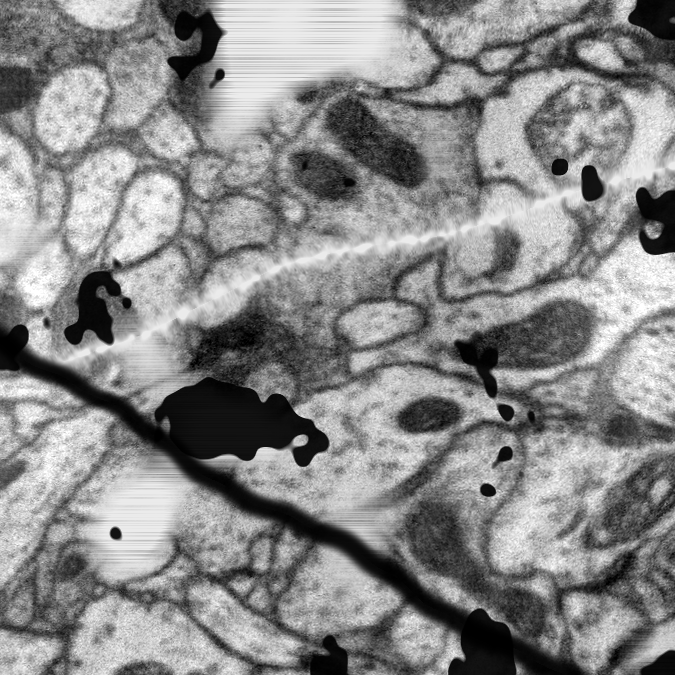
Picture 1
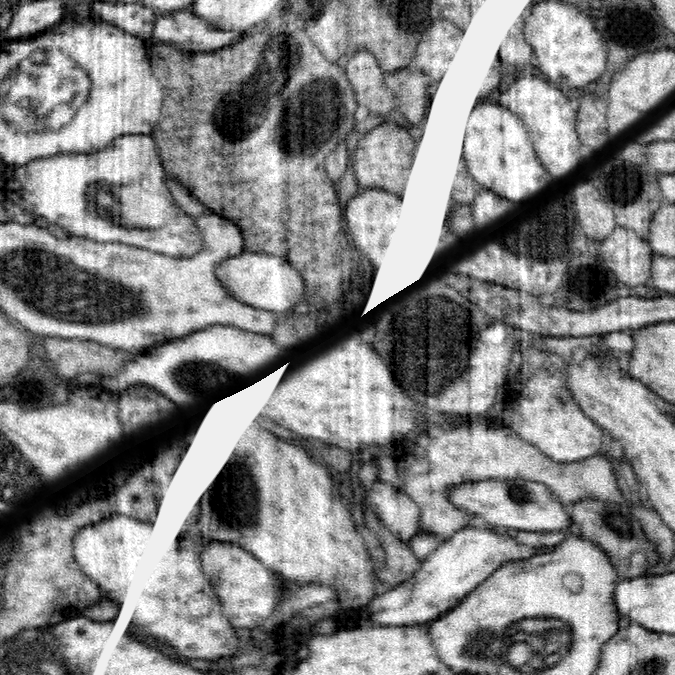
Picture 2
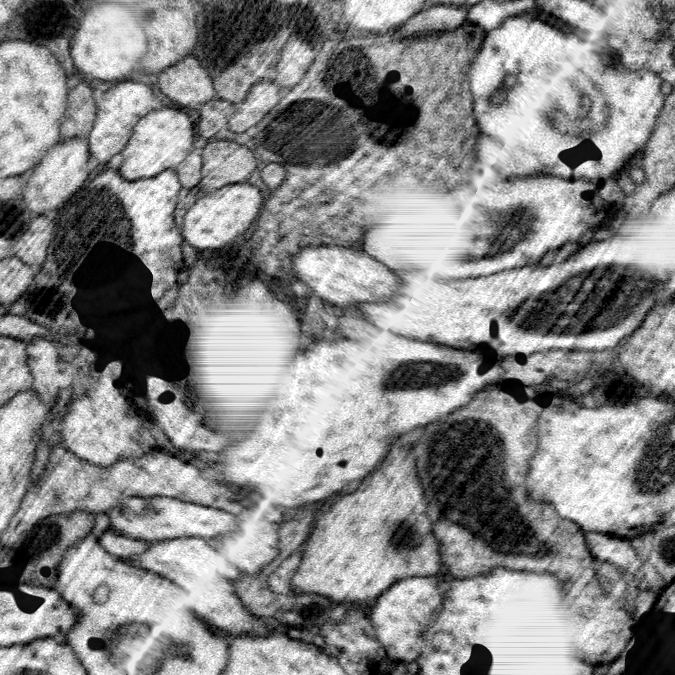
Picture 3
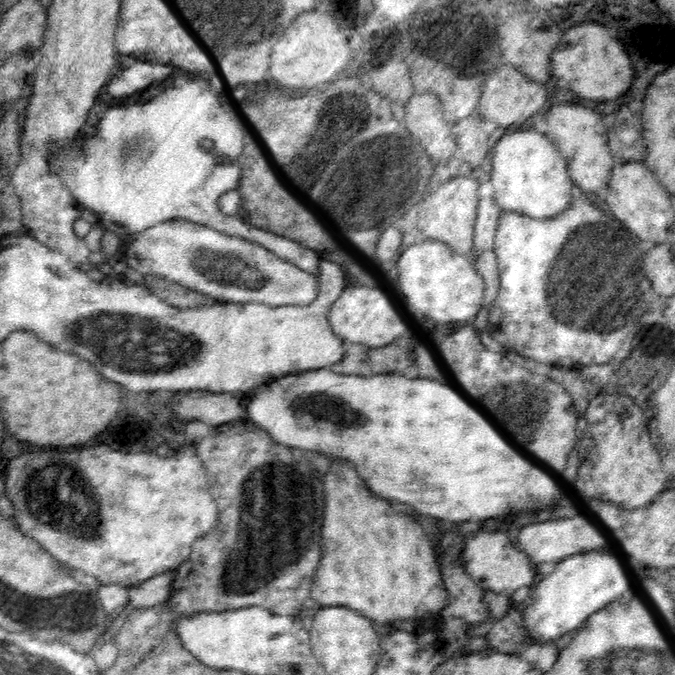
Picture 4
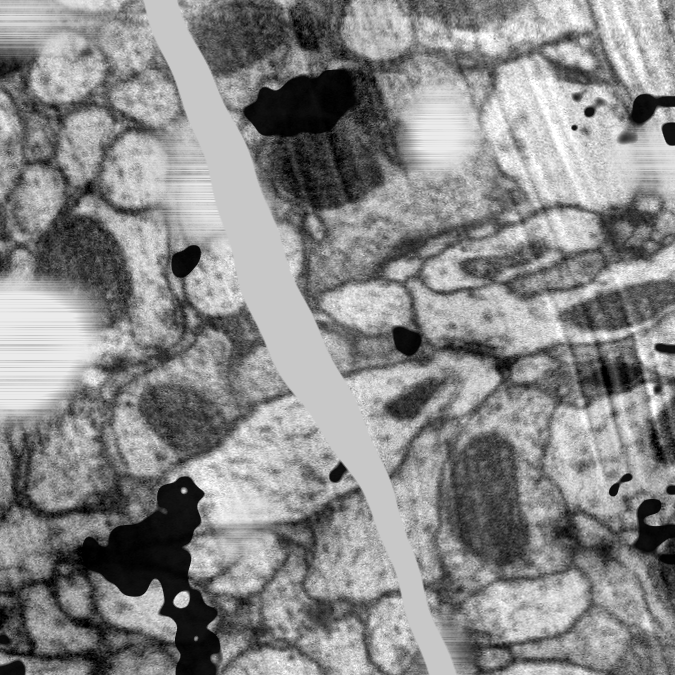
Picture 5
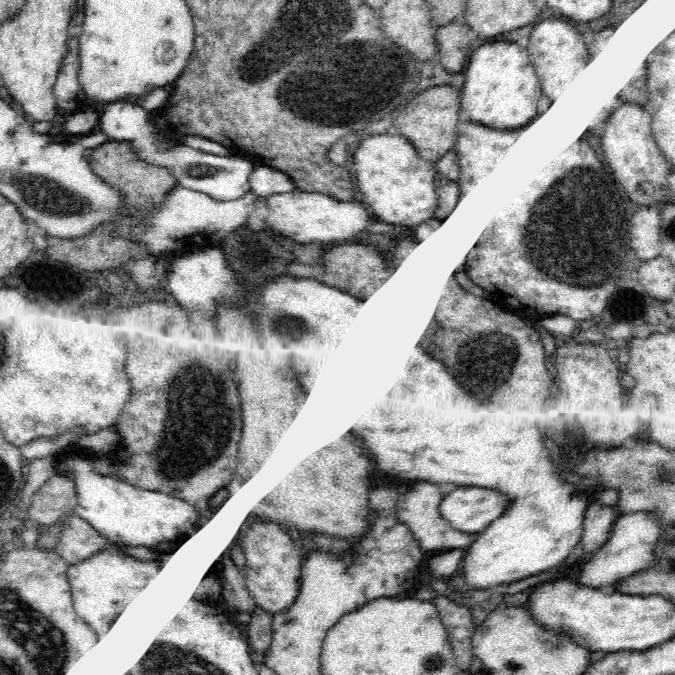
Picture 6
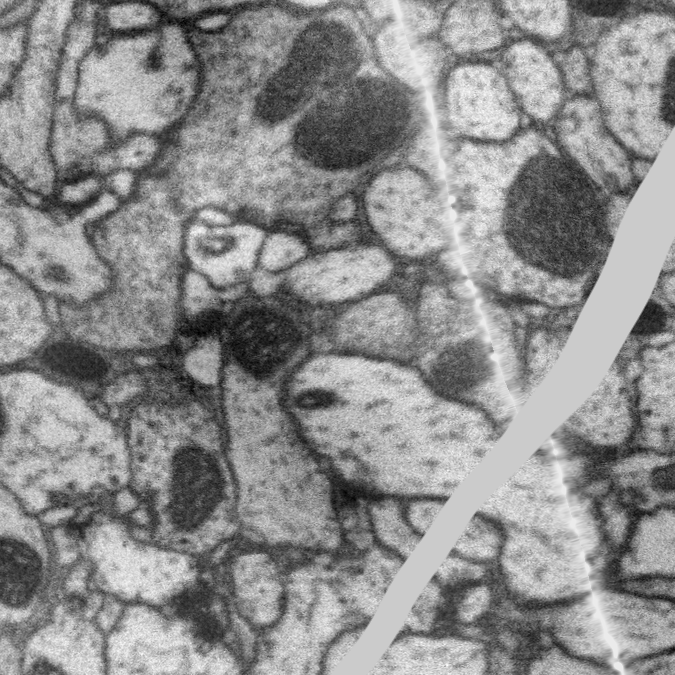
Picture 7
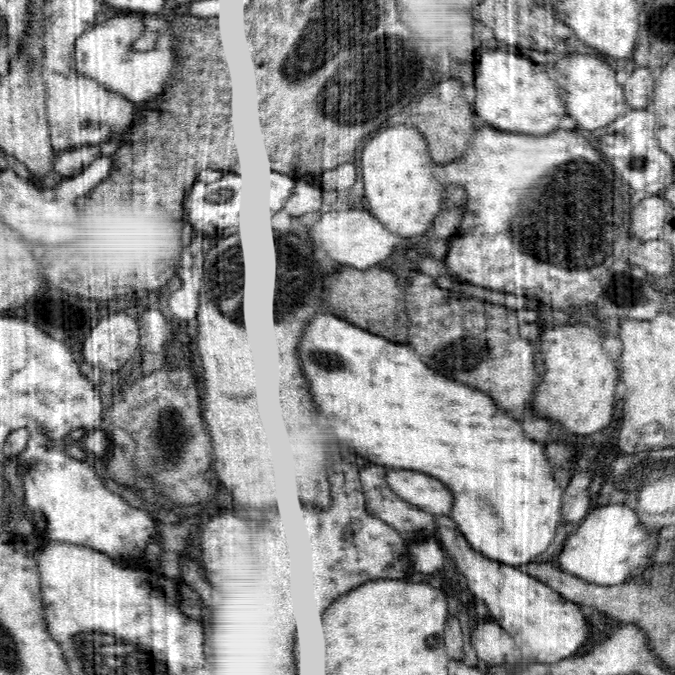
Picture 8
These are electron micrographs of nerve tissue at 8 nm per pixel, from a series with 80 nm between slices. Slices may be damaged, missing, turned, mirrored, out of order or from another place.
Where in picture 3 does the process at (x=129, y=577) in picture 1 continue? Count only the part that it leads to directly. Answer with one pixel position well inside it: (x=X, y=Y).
(x=164, y=518)

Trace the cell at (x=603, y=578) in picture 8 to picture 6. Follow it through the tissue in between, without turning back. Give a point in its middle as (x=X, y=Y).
(x=631, y=547)

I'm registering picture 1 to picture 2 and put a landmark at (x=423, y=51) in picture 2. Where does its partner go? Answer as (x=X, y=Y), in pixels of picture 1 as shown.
(x=190, y=130)

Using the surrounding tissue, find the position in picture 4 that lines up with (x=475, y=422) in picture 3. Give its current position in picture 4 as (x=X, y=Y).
(x=267, y=464)

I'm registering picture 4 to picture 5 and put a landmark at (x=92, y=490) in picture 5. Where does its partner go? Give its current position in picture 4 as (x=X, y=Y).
(x=599, y=482)

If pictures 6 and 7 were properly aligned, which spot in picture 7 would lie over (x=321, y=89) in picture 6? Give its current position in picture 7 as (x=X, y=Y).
(x=335, y=130)

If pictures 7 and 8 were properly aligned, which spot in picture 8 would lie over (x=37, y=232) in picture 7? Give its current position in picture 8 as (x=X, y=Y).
(x=27, y=196)

